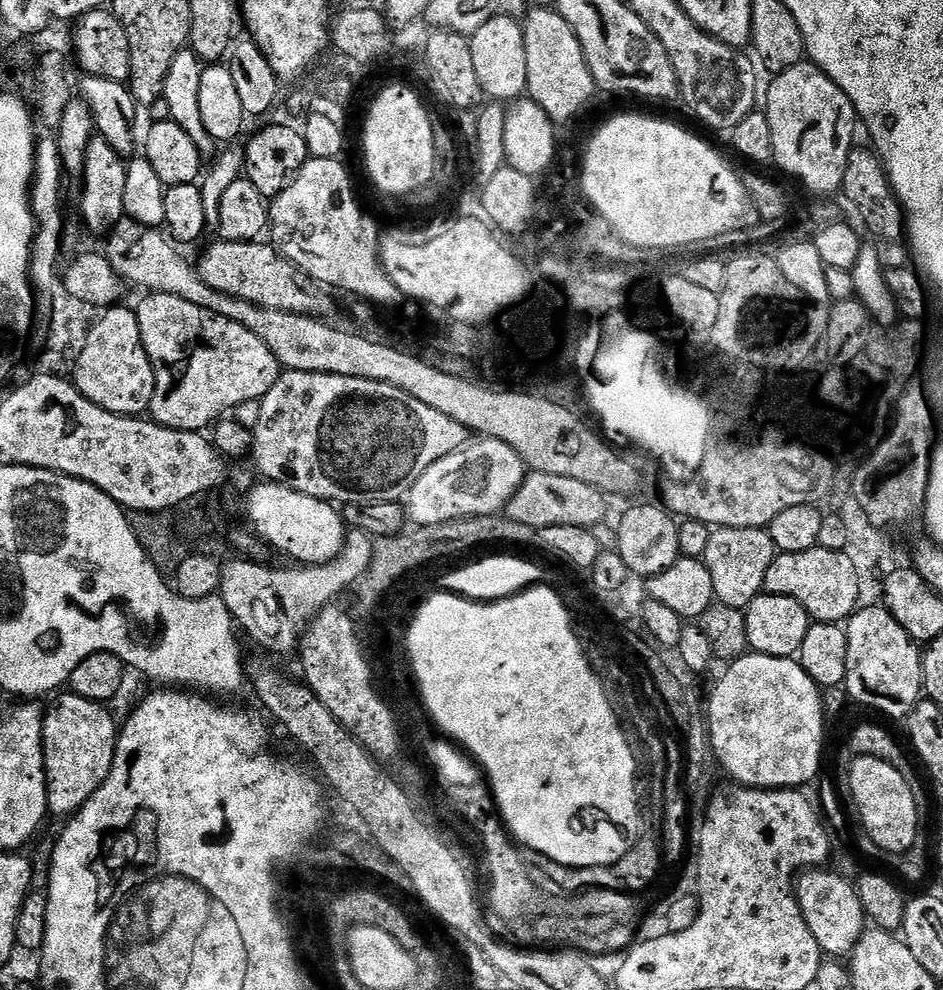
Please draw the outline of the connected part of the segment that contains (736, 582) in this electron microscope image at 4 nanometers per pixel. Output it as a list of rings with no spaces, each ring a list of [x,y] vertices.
[[[718,528],[715,529],[703,556],[706,570],[714,581],[716,600],[726,606],[745,609],[764,592],[766,570],[776,560],[778,549],[767,528]]]

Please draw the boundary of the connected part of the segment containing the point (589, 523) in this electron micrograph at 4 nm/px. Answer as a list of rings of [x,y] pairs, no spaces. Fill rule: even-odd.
[[[529,471],[514,498],[510,498],[506,515],[514,522],[522,522],[522,526],[530,526],[537,530],[556,526],[591,529],[606,520],[607,503],[609,504],[609,501],[604,493],[586,482],[577,482],[574,478],[558,478],[558,474]]]

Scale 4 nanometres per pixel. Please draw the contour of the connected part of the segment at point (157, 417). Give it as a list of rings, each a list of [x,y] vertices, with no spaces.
[[[154,292],[145,297],[140,305],[135,305],[134,311],[142,330],[144,349],[156,375],[156,393],[150,416],[157,424],[174,430],[204,432],[204,420],[208,426],[215,425],[217,420],[244,402],[263,400],[281,376],[282,365],[270,346],[266,346],[258,334],[250,334],[246,326],[230,318],[222,318],[202,306],[194,306],[194,302],[186,302],[186,298],[178,298],[174,294]]]

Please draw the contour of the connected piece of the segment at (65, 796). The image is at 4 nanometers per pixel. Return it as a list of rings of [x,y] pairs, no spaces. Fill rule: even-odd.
[[[75,694],[57,695],[56,705],[47,709],[44,717],[44,769],[48,779],[48,810],[54,817],[71,818],[80,811],[98,789],[106,782],[116,757],[118,720],[107,712],[104,704],[95,704]]]

